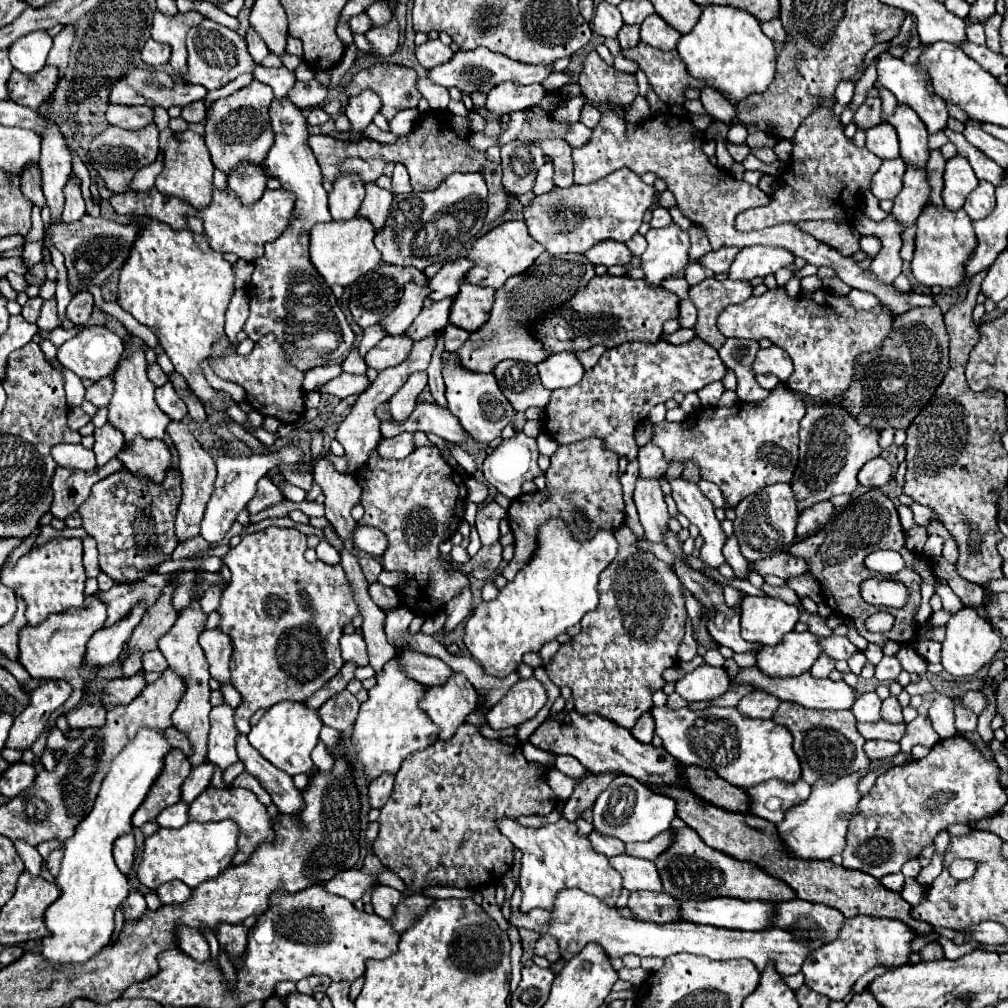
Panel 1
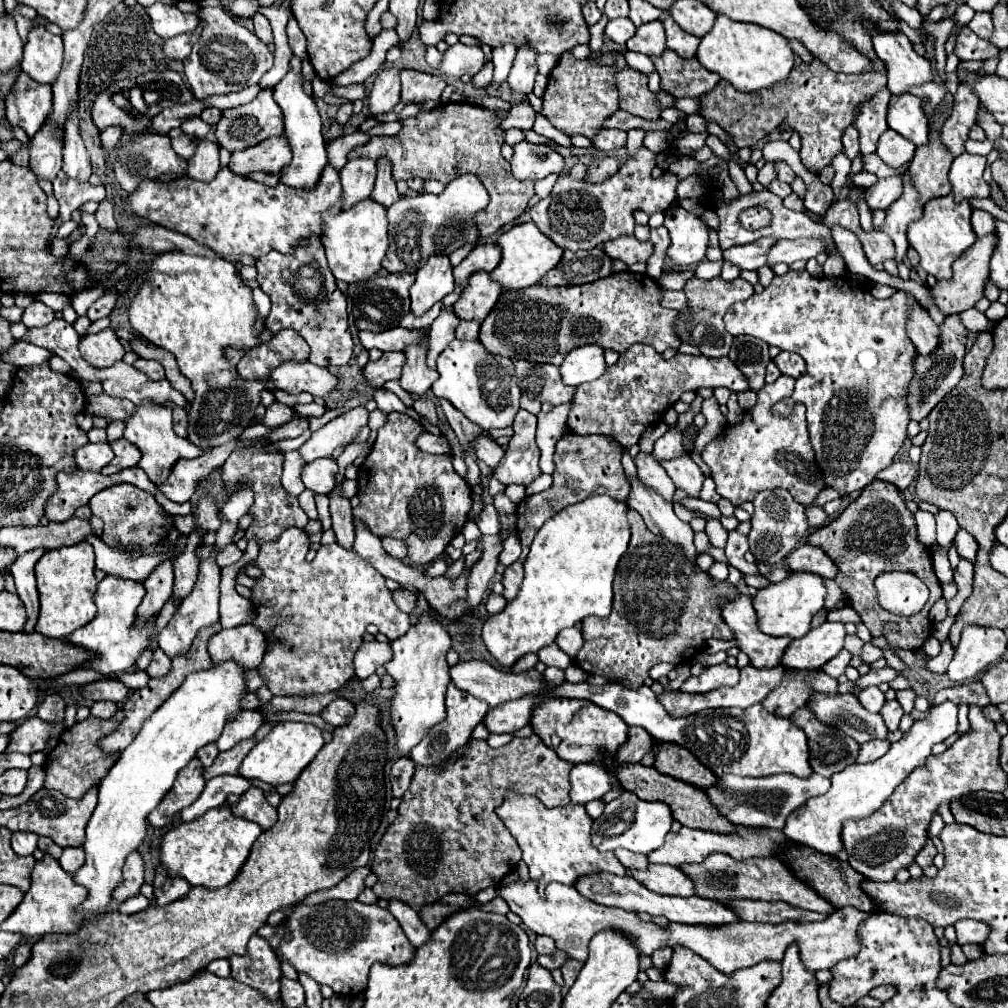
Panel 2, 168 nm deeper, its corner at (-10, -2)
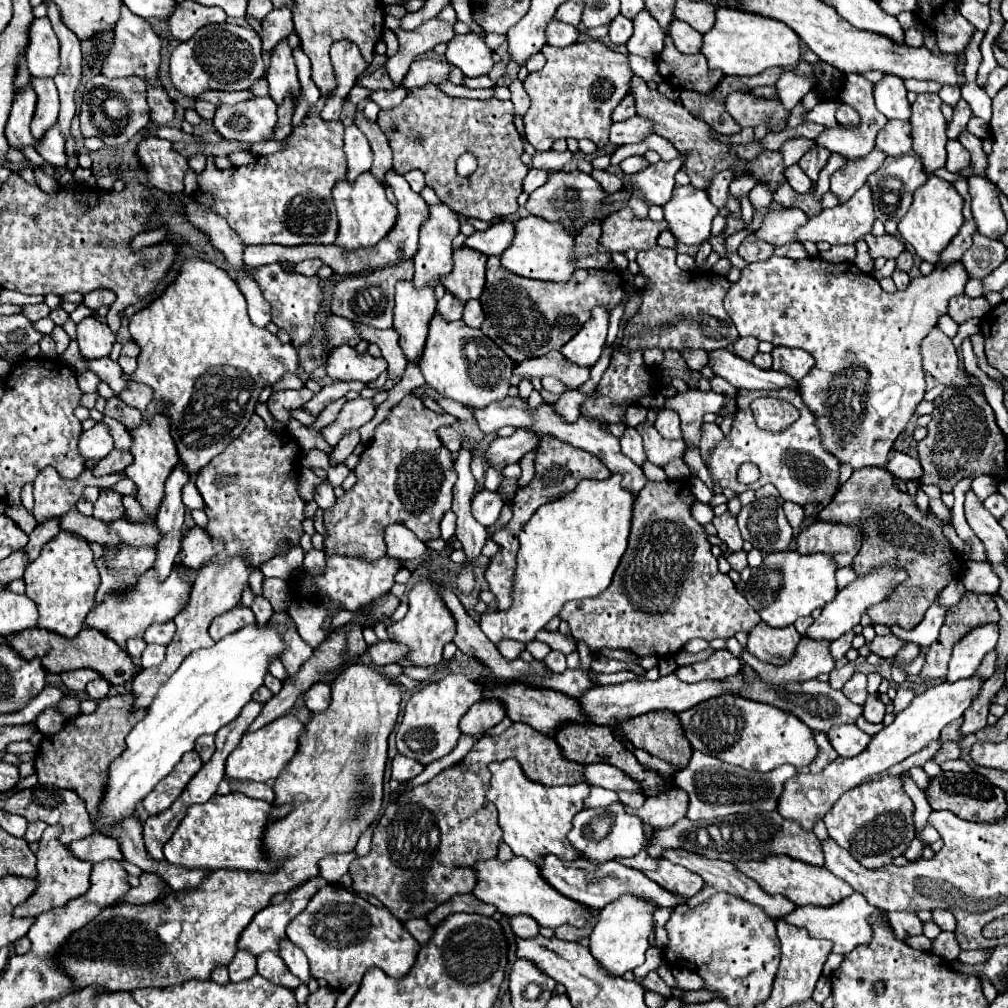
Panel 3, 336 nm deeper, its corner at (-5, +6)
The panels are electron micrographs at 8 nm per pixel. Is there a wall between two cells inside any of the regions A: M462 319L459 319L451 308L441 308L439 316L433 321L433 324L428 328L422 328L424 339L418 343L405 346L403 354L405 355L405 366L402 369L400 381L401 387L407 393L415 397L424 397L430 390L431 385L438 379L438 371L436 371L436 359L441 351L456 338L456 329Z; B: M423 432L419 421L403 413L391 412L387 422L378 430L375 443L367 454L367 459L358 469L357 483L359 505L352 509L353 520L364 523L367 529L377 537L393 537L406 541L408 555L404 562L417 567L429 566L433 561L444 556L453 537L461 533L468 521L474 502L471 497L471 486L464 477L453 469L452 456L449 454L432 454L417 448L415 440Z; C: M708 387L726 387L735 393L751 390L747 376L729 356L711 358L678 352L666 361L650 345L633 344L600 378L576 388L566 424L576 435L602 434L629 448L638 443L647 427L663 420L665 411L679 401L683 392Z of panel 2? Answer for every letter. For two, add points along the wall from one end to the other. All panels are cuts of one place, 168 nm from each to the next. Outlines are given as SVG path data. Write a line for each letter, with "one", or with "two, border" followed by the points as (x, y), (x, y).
A: two, border (428, 328), (428, 350), (425, 362), (435, 368)
B: one
C: one

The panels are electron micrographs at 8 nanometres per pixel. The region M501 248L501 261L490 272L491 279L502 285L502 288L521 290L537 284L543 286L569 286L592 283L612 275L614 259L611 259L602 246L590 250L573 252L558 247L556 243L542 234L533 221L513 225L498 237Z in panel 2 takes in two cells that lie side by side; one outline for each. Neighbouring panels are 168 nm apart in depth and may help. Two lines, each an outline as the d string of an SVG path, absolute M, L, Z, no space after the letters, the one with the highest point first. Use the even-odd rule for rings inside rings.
M533 221L513 225L498 237L496 243L501 248L501 261L493 272L490 272L491 279L502 285L502 288L513 290L521 290L540 284L546 274L559 265L564 252L564 249L553 243L550 237L542 234Z
M602 246L579 252L564 250L559 265L546 274L540 285L569 286L592 283L612 275L613 261Z

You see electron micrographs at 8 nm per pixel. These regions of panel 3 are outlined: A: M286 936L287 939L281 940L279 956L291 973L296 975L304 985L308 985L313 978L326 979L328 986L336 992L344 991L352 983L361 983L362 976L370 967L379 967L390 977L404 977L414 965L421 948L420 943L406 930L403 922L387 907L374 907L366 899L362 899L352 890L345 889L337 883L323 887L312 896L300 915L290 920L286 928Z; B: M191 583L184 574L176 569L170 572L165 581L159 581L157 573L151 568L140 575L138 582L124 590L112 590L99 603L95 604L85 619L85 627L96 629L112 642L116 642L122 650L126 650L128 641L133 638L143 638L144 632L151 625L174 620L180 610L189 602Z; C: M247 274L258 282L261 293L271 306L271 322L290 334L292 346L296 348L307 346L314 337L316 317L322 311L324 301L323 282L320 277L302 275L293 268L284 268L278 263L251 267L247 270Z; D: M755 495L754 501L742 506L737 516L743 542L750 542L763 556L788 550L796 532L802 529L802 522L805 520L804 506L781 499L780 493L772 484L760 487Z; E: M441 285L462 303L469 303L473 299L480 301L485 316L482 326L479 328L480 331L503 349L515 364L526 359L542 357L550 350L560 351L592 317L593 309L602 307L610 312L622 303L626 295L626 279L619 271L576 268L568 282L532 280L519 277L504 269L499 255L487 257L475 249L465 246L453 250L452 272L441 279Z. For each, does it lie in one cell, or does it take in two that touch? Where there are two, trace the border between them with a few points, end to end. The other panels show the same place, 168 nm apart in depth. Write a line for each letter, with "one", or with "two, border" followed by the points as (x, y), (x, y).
A: two, border (287, 937), (305, 955), (312, 978)
B: one
C: one
D: two, border (785, 501), (782, 506), (785, 517), (787, 522), (796, 531)
E: two, border (488, 257), (485, 262), (484, 284), (479, 299)

